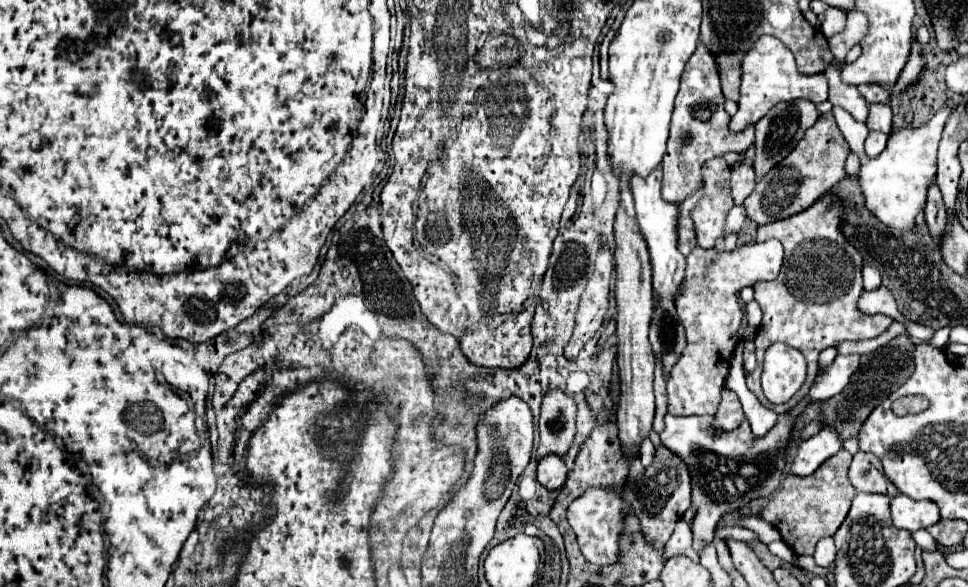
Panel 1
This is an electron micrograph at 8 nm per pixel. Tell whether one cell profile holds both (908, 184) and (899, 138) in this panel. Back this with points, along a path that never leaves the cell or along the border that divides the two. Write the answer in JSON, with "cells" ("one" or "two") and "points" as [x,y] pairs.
{"cells":"one","points":[[907,161]]}

